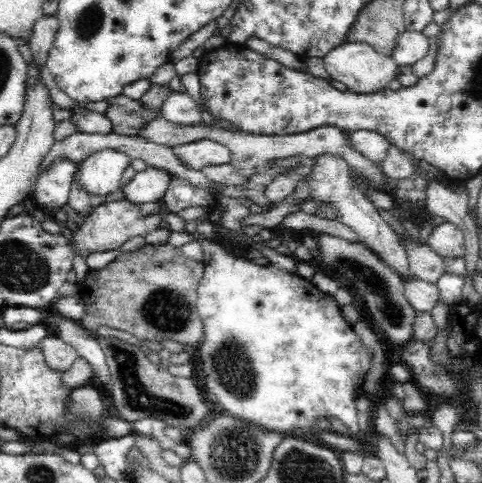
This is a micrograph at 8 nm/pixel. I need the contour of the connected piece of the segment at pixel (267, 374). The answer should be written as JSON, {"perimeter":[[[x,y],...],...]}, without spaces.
{"perimeter":[[[196,233],[195,240],[200,243],[204,255],[204,272],[202,280],[197,288],[196,310],[200,321],[202,321],[202,331],[204,335],[199,341],[196,349],[198,350],[198,360],[200,360],[200,368],[204,374],[204,384],[210,396],[216,398],[219,408],[224,409],[224,413],[244,419],[250,423],[254,423],[266,431],[278,431],[284,437],[296,436],[308,439],[318,439],[322,433],[318,426],[320,419],[328,419],[329,417],[338,418],[342,424],[346,424],[350,433],[357,433],[358,416],[356,415],[356,399],[360,398],[362,386],[371,366],[371,352],[360,342],[360,337],[352,330],[352,325],[346,321],[342,315],[341,307],[337,301],[330,295],[318,290],[311,282],[305,278],[298,276],[296,273],[280,269],[273,263],[258,264],[248,261],[245,258],[231,255],[226,251],[221,243],[212,239],[204,239]]]}

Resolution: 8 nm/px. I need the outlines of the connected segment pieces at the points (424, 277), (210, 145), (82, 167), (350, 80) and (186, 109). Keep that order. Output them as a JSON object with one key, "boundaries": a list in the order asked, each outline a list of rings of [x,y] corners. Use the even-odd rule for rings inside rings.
{"boundaries":[[[[408,243],[405,249],[413,276],[426,283],[436,285],[439,276],[445,273],[443,257],[435,253],[427,244]]],[[[214,140],[193,141],[174,146],[171,150],[175,158],[196,171],[207,166],[226,165],[231,160],[230,150]]],[[[100,150],[75,166],[71,185],[78,185],[89,197],[104,198],[121,188],[121,176],[128,165],[130,160],[122,152]]],[[[342,43],[324,58],[324,67],[330,79],[338,80],[354,94],[374,94],[385,90],[397,78],[399,64],[392,58],[376,52],[368,43]]],[[[171,93],[160,112],[162,117],[178,126],[198,126],[203,123],[201,109],[188,93]]]]}

